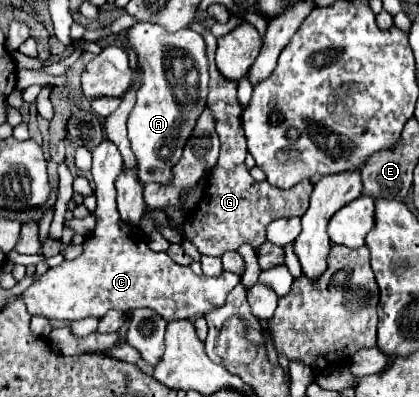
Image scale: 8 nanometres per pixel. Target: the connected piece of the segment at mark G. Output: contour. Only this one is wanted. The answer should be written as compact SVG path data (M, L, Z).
M194 22L190 28L200 32L206 40L206 48L208 48L206 56L210 62L208 64L210 66L208 68L210 70L208 108L216 122L216 132L218 132L222 144L220 144L220 158L208 176L208 190L206 190L206 198L204 198L206 208L196 208L186 218L184 234L200 252L206 252L210 256L222 256L222 252L238 250L238 246L244 242L250 242L254 248L258 248L258 244L266 242L266 224L270 224L272 220L278 220L278 218L304 216L314 186L310 184L310 180L302 180L290 190L280 190L280 188L274 188L272 184L268 184L266 180L256 182L250 176L250 172L244 164L248 148L246 148L244 130L240 126L242 108L236 100L238 82L230 82L224 76L220 76L220 72L214 64L216 38L210 32L206 32L198 22Z

